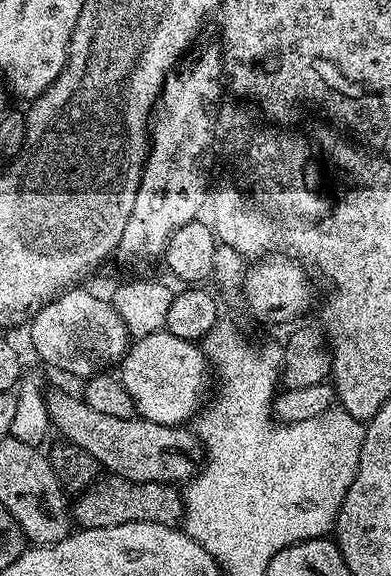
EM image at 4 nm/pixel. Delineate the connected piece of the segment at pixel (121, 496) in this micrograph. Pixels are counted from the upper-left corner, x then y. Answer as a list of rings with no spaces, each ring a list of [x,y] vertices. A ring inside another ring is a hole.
[[[105,475],[74,501],[77,502],[72,502],[71,513],[82,529],[102,529],[123,523],[159,523],[177,527],[182,524],[185,515],[182,490],[176,484],[163,481],[139,482]]]

